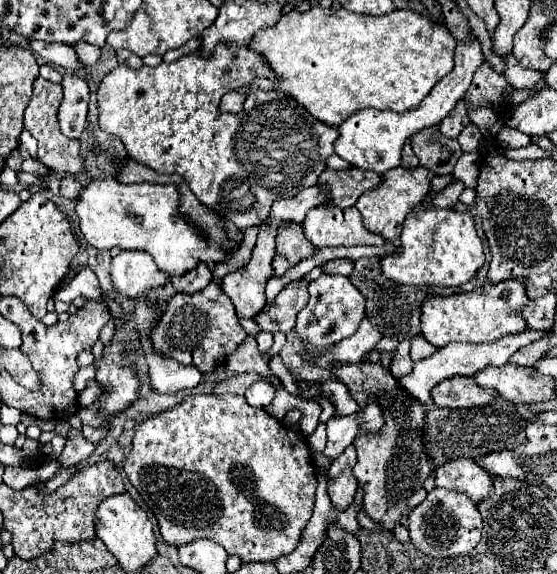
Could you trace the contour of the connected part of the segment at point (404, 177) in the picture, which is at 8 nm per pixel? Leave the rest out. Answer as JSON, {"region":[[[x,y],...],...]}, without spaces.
{"region":[[[398,165],[398,167],[390,169],[390,171],[386,171],[382,175],[382,183],[376,189],[370,189],[368,193],[360,195],[360,199],[356,203],[356,207],[362,213],[364,225],[370,231],[374,231],[374,233],[390,239],[396,245],[396,249],[398,249],[398,237],[400,237],[402,223],[404,223],[408,211],[414,205],[418,205],[420,201],[424,201],[428,189],[430,189],[432,177],[434,177],[434,173],[428,171],[428,169],[424,169],[424,167],[420,167],[420,165],[414,167],[414,169],[406,169],[406,167]]]}

